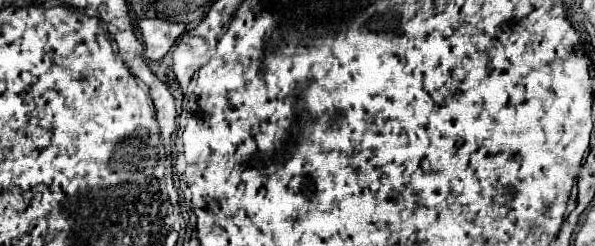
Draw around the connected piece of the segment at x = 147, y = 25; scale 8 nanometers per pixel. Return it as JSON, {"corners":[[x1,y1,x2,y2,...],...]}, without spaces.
{"corners":[[153,18,141,20,139,30,145,44,145,56,149,60,161,60,171,50,175,40,185,32,185,24]]}

